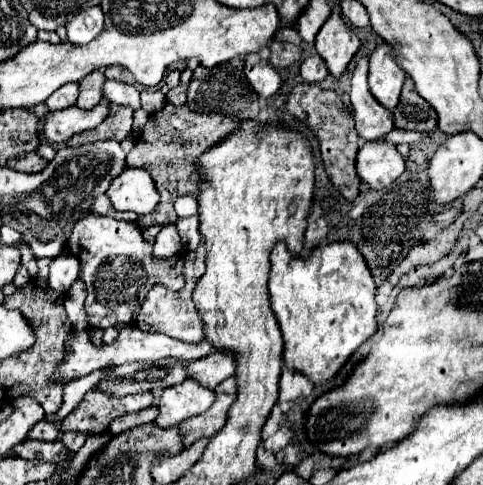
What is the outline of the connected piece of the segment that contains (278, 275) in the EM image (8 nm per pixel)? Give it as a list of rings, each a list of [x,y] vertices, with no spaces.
[[[334,240],[310,250],[308,258],[300,258],[286,248],[286,242],[276,242],[272,248],[272,270],[268,280],[270,304],[278,316],[284,336],[284,364],[290,370],[306,374],[314,384],[328,382],[348,362],[348,358],[376,332],[376,282],[372,272],[350,240]]]

